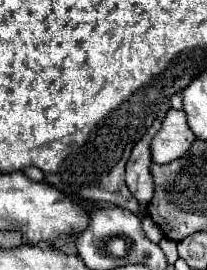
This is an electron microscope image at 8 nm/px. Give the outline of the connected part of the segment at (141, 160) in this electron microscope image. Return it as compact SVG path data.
M156 119L152 127L146 131L146 135L134 145L132 155L126 163L126 185L142 205L146 205L152 199L152 191L154 191L154 183L150 175L150 165L152 165L150 141L158 129L160 129L160 121Z

